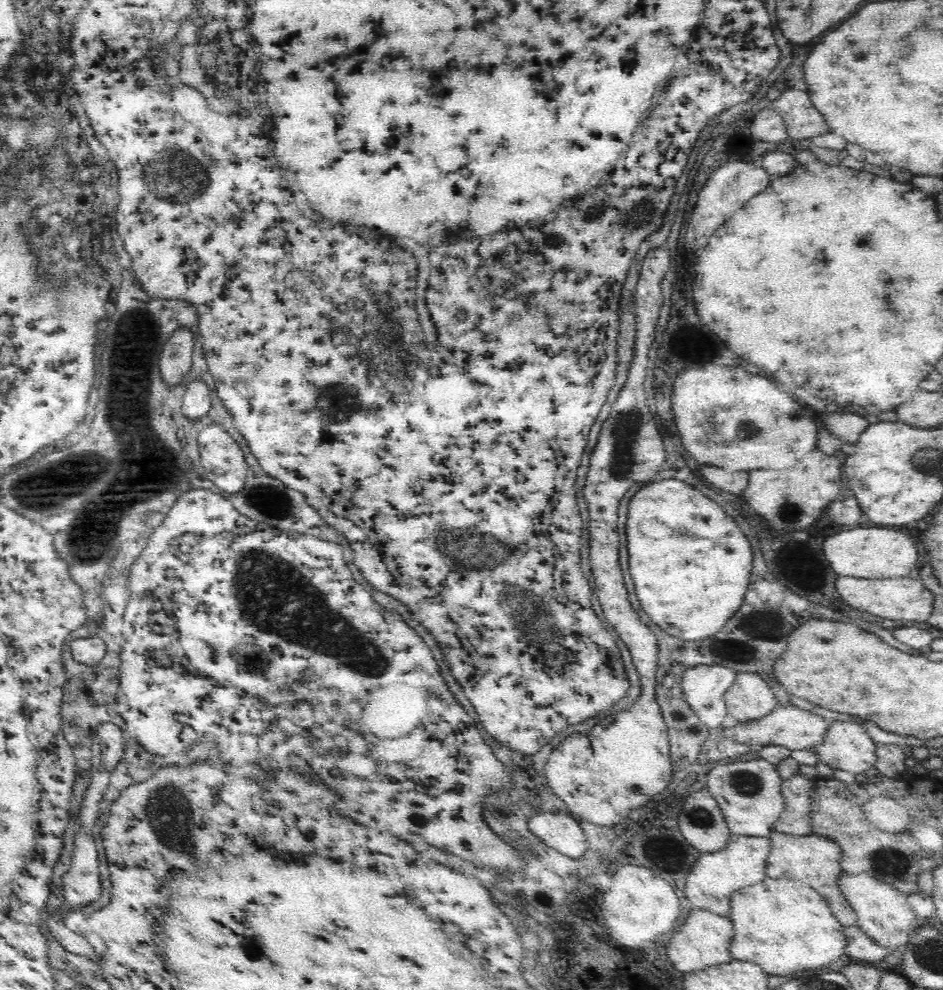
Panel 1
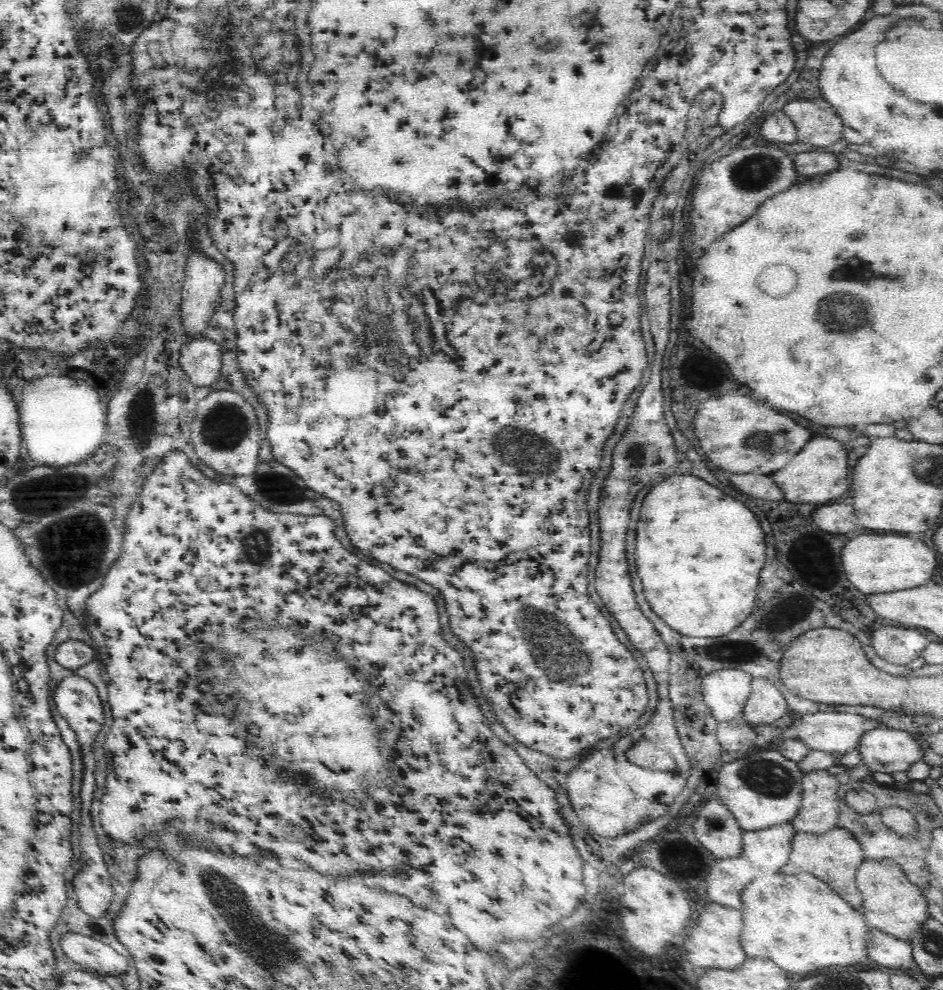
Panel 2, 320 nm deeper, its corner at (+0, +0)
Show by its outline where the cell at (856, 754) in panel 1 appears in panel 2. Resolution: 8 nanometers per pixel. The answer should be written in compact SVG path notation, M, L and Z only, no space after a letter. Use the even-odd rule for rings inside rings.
M876 726L864 731L855 745L861 763L871 772L906 771L921 760L916 738L903 730Z

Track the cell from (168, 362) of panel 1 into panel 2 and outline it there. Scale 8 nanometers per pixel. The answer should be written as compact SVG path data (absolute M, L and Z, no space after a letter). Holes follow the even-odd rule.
M202 254L190 258L179 314L179 324L188 340L200 339L210 326L222 282L224 276L220 266L212 264L212 260Z

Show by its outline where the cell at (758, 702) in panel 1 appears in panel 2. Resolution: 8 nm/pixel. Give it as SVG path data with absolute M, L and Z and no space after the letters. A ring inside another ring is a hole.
M751 677L751 693L743 706L743 717L756 725L771 724L789 712L787 700L777 686L764 677Z

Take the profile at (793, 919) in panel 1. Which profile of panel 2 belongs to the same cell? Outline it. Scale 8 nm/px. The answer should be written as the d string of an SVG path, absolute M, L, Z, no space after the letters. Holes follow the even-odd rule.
M767 873L742 891L742 949L749 958L770 958L784 972L806 974L826 966L848 966L866 956L866 926L852 906L810 873Z

